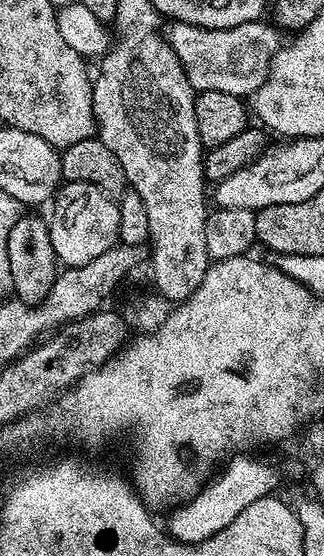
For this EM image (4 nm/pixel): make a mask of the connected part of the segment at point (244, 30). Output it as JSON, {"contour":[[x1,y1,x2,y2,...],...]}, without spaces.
{"contour":[[260,19,221,29,172,22,167,30,167,38,196,92,224,91,226,94,249,97,267,81,271,61,283,43,280,30,274,24,265,22]]}

